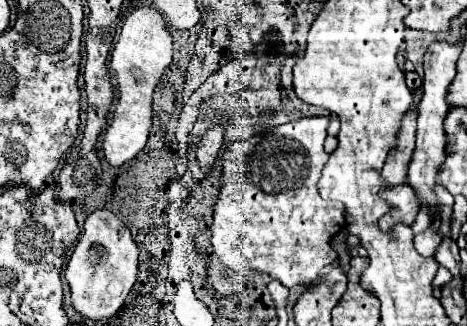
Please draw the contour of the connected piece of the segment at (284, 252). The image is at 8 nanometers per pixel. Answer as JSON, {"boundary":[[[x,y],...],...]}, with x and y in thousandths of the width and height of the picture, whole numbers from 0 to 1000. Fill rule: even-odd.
{"boundary":[[[655,356],[604,387],[574,411],[548,411],[531,429],[510,429],[488,448],[475,479],[475,571],[458,626],[454,755],[458,779],[505,834],[561,834],[595,853],[612,883],[668,877],[698,816],[719,798],[719,767],[707,755],[711,724],[737,699],[732,620],[694,613],[681,589],[681,546],[702,497],[694,466],[698,356]]]}

